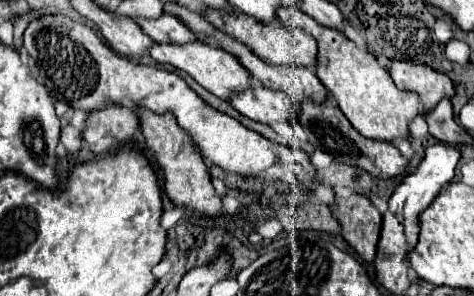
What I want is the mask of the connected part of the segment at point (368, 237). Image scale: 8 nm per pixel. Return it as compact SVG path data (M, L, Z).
M354 193L348 199L334 197L336 219L342 225L342 235L348 245L366 261L372 263L376 257L376 245L382 225L380 211L372 205L366 195Z

